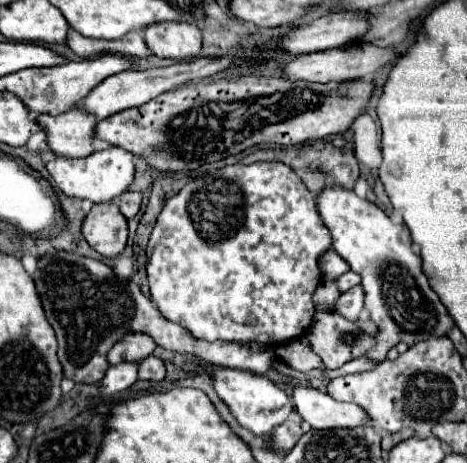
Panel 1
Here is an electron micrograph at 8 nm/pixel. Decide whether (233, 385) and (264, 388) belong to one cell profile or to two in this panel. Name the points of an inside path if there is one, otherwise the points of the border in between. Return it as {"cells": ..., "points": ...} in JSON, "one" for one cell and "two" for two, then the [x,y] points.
{"cells":"one","points":[[249,386]]}

